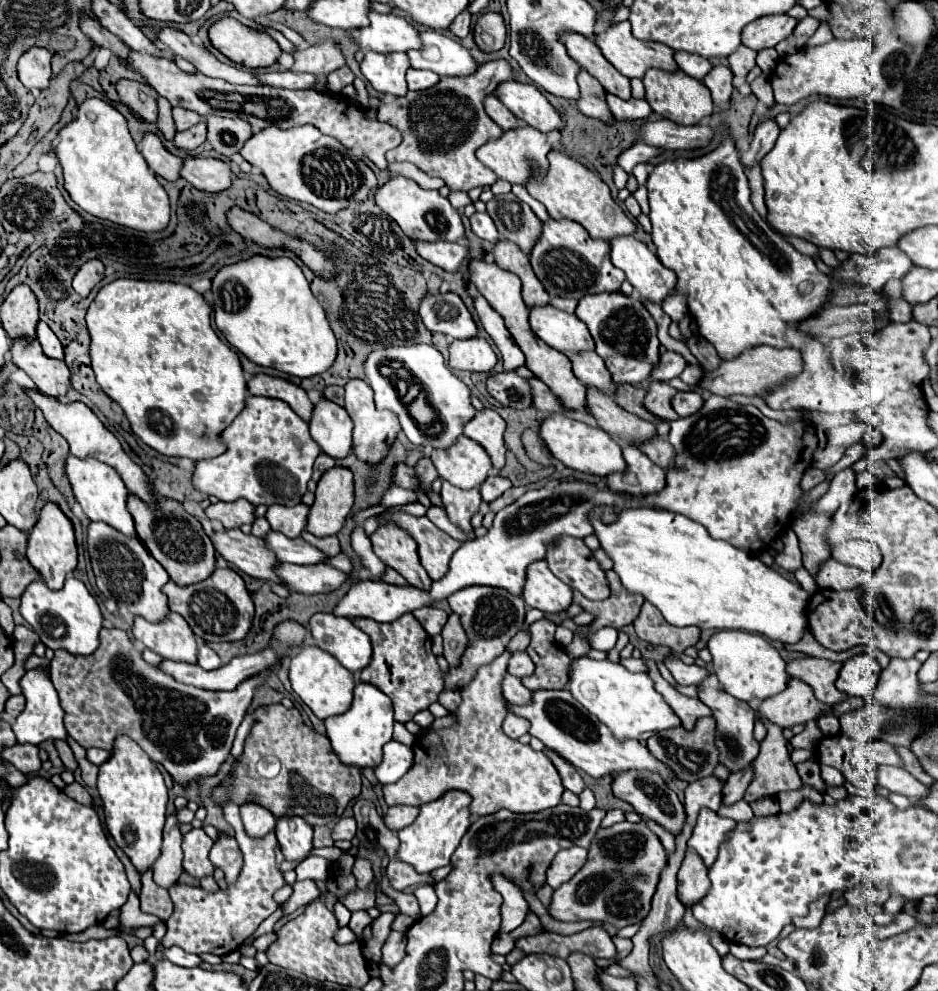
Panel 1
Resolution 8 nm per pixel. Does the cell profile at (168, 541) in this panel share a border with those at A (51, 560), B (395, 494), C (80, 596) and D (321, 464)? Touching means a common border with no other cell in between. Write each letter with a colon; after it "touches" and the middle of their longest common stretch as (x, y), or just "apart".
A: apart
B: apart
C: apart
D: apart

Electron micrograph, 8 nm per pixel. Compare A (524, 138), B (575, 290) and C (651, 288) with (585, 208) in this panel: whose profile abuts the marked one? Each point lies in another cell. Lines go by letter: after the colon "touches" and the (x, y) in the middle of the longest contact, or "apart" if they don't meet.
A: touches (544, 173)
B: touches (582, 226)
C: touches (621, 236)

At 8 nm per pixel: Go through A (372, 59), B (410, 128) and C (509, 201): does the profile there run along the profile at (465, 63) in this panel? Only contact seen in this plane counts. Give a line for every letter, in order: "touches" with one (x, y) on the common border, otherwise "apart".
A: touches (408, 58)
B: touches (460, 76)
C: apart

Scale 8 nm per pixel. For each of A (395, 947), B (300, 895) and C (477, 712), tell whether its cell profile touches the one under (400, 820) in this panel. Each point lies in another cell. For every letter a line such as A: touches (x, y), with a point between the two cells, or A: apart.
A: apart
B: apart
C: touches (405, 805)

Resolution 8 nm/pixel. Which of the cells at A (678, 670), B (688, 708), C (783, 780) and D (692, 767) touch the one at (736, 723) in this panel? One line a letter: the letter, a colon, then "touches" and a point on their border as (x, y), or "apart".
A: touches (705, 680)
B: touches (706, 704)
C: touches (758, 752)
D: touches (715, 738)

